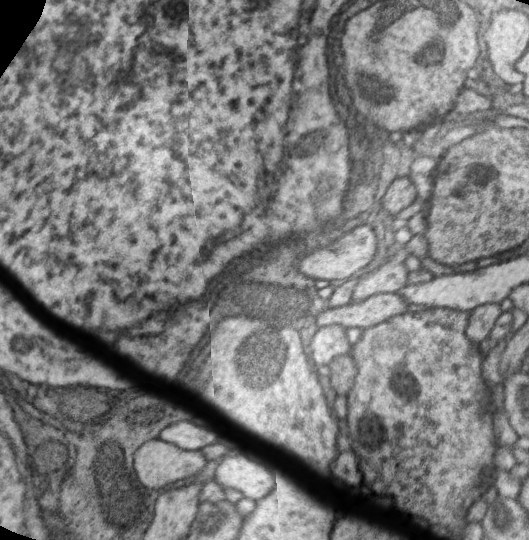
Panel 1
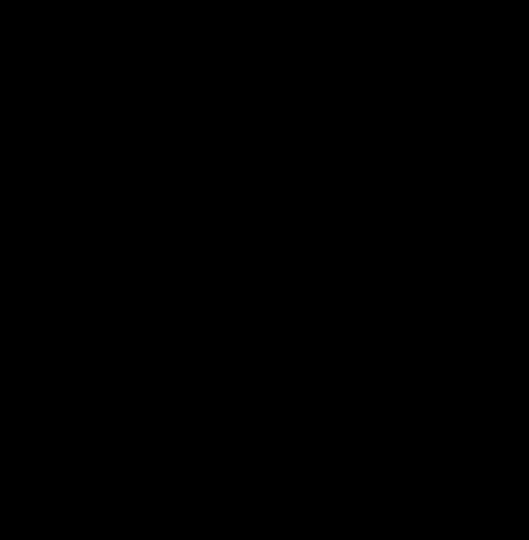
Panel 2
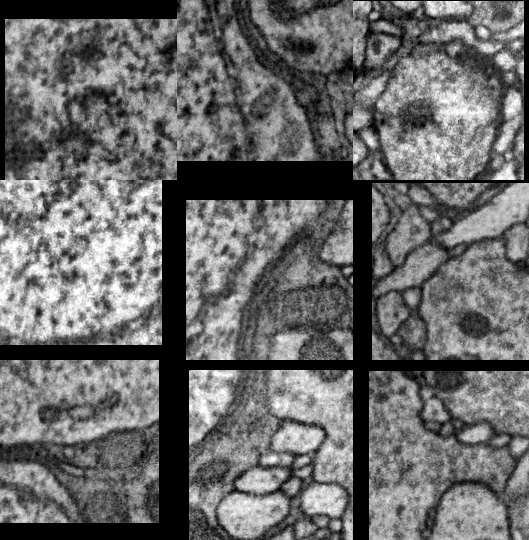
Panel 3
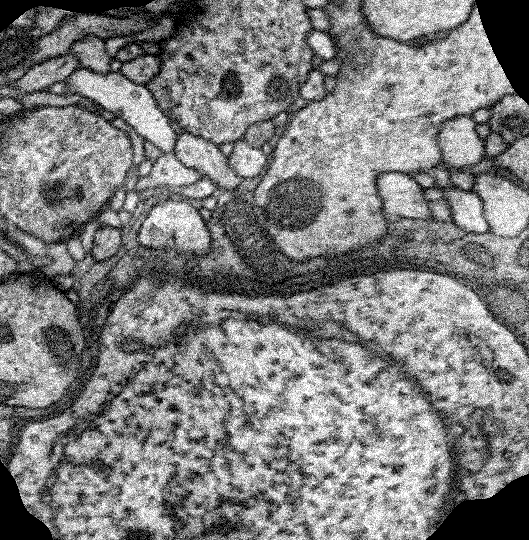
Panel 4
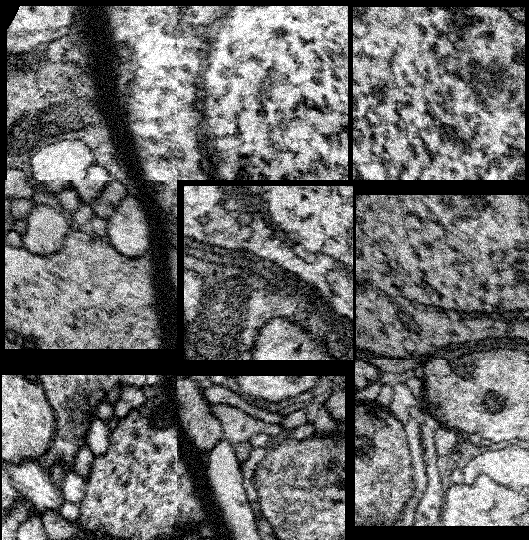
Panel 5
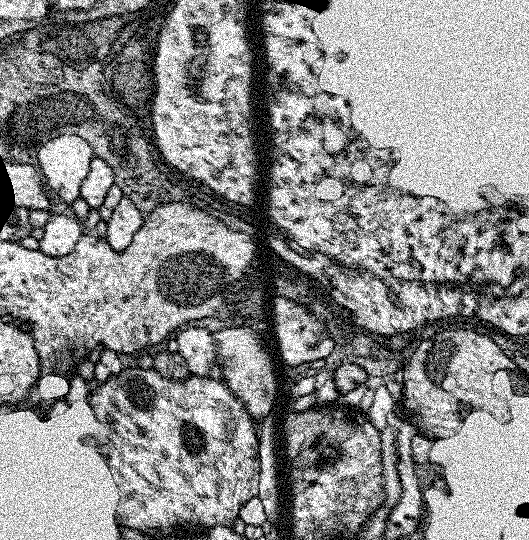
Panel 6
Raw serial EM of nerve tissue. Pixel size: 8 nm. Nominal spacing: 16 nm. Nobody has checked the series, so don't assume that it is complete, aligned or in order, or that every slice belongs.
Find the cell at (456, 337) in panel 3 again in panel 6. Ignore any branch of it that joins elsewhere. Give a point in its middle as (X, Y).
(164, 459)

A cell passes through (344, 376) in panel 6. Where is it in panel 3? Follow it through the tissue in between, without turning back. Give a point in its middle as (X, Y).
(353, 151)

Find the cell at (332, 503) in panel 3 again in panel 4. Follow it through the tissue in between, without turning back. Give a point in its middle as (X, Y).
(463, 147)

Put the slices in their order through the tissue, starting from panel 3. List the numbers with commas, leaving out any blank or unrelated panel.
3, 1, 4, 5, 6

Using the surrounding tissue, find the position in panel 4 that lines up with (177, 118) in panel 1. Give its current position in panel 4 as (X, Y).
(206, 461)

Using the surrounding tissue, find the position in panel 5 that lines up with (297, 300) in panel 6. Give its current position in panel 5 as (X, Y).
(293, 316)

